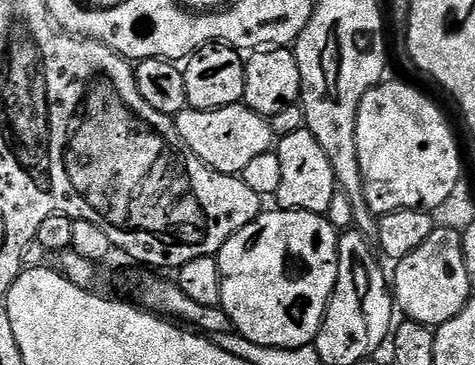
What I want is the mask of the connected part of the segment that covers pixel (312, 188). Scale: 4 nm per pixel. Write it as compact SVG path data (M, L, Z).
M299 128L294 130L294 134L279 137L274 150L278 154L278 162L282 162L282 183L274 197L275 207L285 212L309 212L319 216L328 213L331 199L338 189L334 166L330 166L330 158L326 158L322 146L318 146L318 138L314 138L307 128Z

